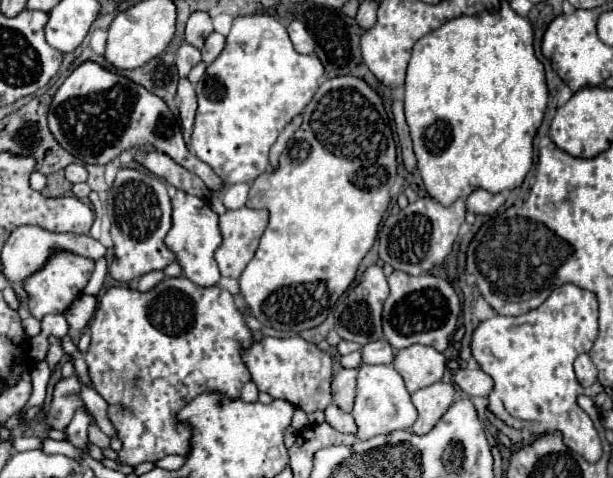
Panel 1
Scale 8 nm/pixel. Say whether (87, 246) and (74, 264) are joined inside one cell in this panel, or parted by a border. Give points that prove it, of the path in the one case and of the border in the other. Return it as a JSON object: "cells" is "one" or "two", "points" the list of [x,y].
{"cells":"two","points":[[22,283],[29,275],[43,267],[45,261],[51,257],[51,253],[54,253],[56,250],[72,251],[77,255],[88,257],[96,262]]}

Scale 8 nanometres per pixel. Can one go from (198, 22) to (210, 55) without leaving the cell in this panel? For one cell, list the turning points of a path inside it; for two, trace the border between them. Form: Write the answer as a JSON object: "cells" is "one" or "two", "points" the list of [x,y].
{"cells":"two","points":[[201,50],[204,47],[206,38],[212,32],[214,32]]}

